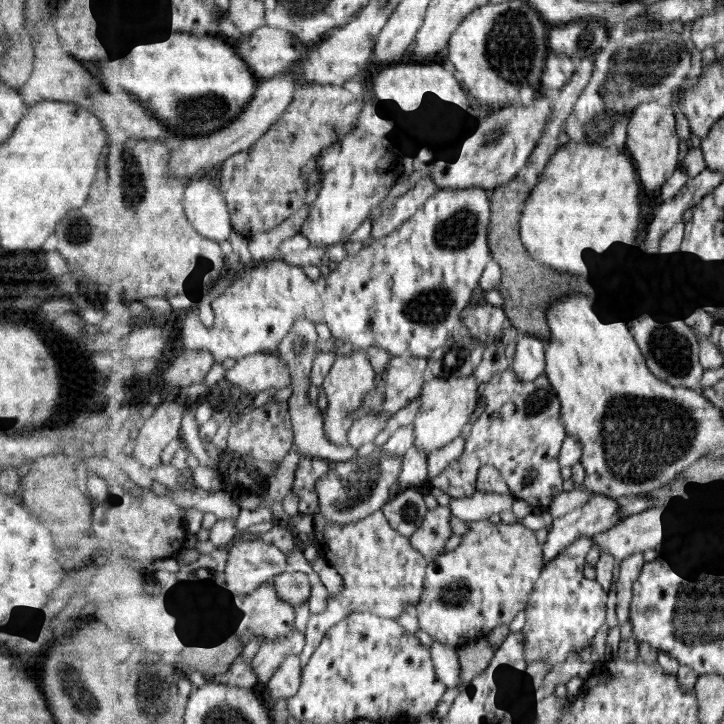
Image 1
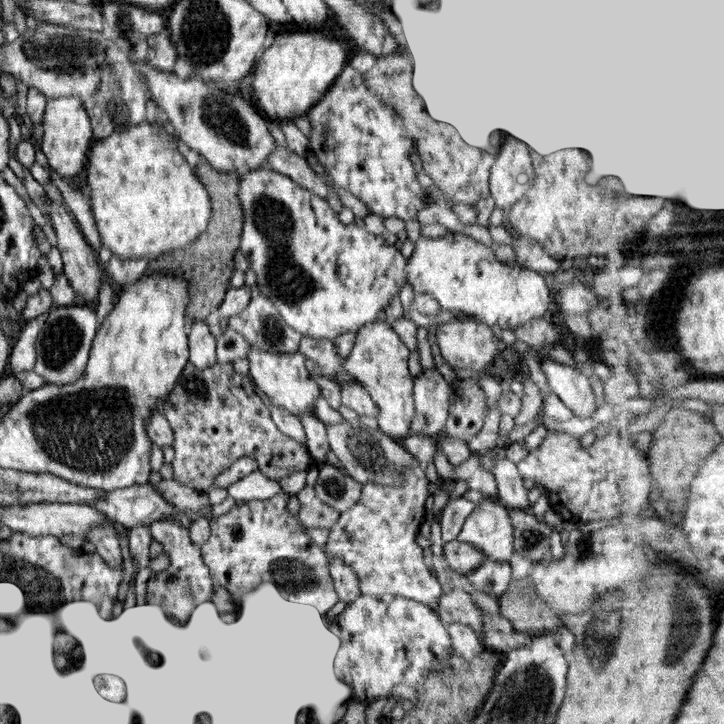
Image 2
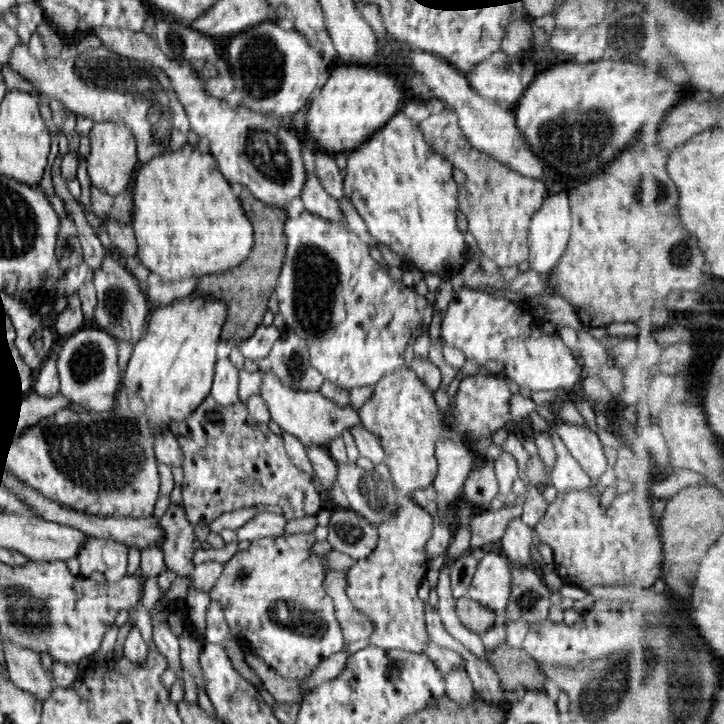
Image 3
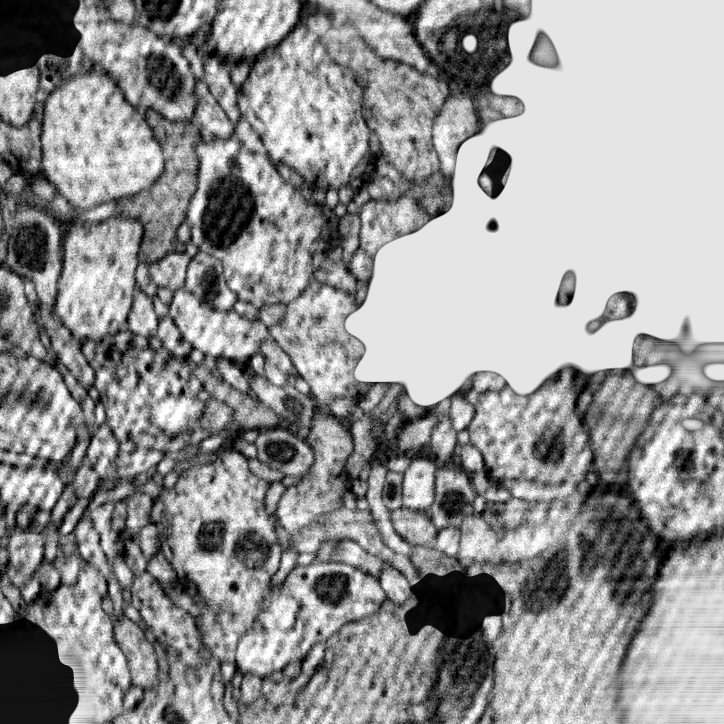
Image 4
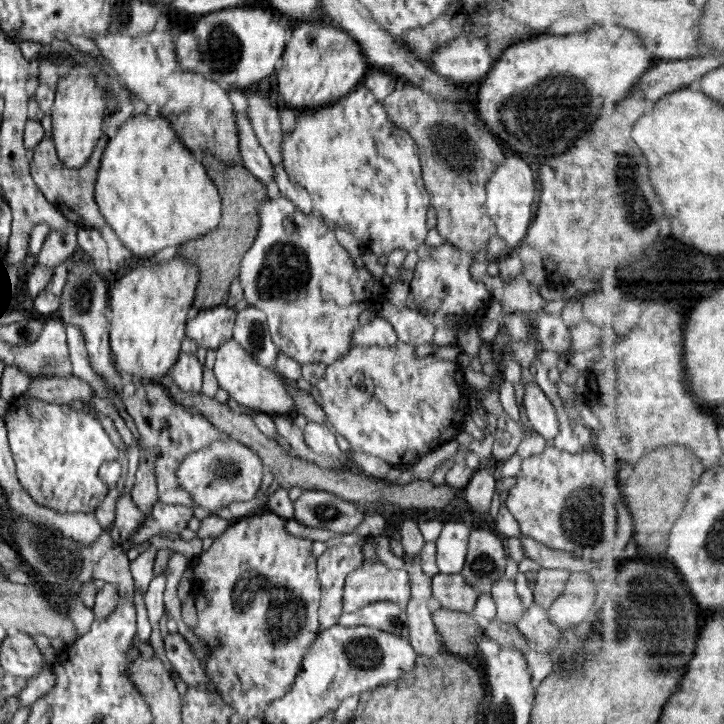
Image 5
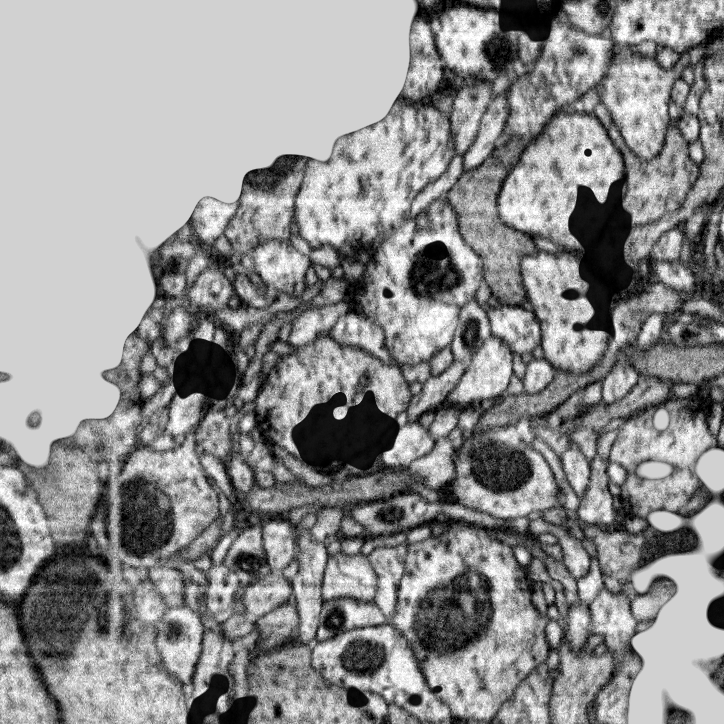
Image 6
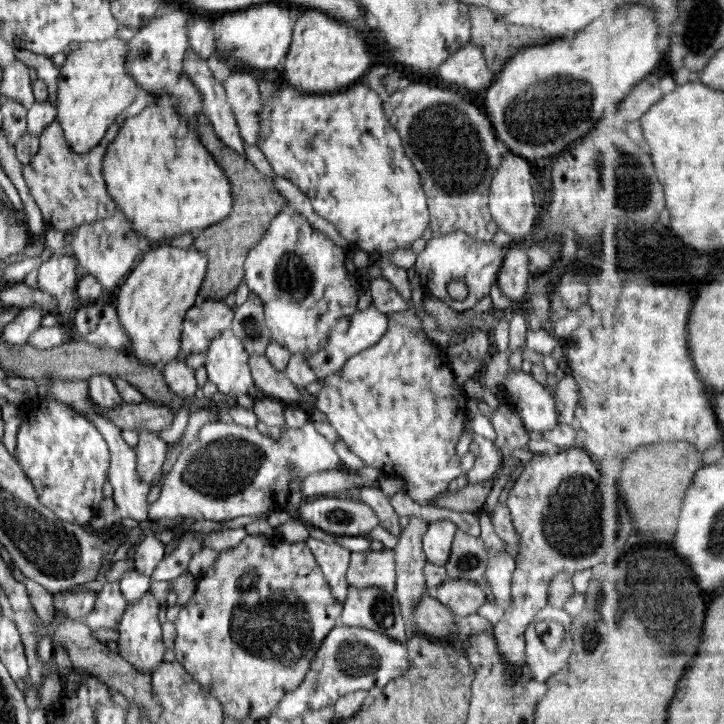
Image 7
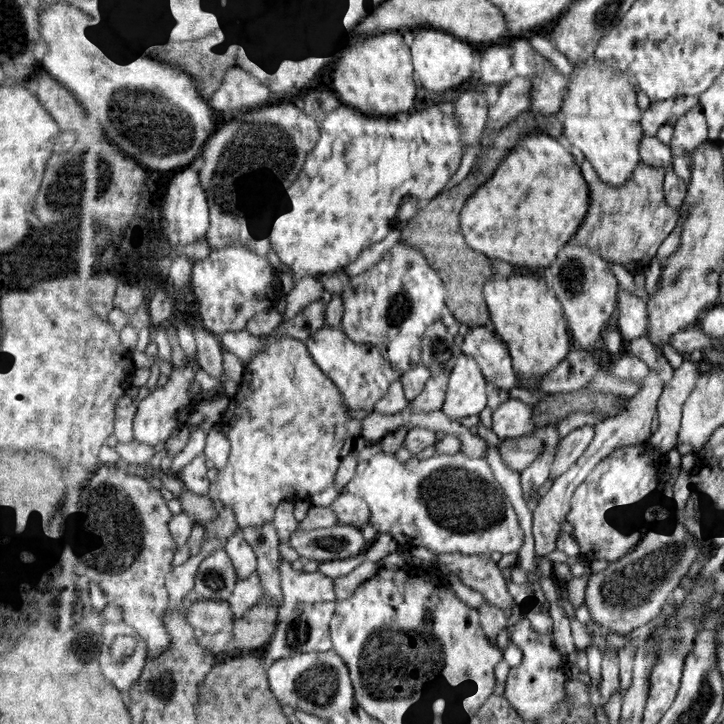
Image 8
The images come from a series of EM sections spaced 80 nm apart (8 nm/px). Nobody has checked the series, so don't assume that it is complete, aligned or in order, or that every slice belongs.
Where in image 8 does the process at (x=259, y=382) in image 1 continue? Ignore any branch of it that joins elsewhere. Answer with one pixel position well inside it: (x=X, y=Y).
(x=287, y=430)

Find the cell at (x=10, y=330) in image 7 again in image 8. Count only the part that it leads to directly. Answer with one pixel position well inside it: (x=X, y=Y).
(x=643, y=349)

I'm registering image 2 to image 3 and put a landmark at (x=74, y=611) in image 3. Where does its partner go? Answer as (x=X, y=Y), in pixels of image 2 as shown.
(x=69, y=589)

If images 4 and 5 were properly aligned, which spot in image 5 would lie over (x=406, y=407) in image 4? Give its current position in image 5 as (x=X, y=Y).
(x=448, y=472)

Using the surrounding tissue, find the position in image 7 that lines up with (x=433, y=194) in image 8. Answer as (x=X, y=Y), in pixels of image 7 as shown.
(x=265, y=164)

